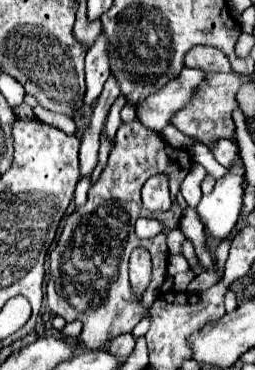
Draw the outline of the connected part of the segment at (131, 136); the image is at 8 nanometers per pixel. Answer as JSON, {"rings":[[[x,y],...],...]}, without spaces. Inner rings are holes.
{"rings":[[[137,119],[133,123],[123,123],[115,135],[115,145],[111,147],[109,153],[109,161],[103,169],[103,173],[99,175],[99,179],[95,181],[95,185],[89,189],[87,193],[87,201],[77,207],[63,225],[61,237],[59,241],[53,245],[51,253],[49,253],[49,283],[47,283],[47,305],[49,309],[63,317],[65,321],[81,321],[83,323],[83,331],[79,333],[79,337],[75,339],[75,343],[79,347],[89,347],[89,349],[97,349],[103,347],[105,343],[113,340],[117,336],[132,332],[133,327],[145,317],[147,307],[143,307],[143,303],[139,303],[129,289],[129,255],[135,247],[149,247],[151,259],[153,259],[153,279],[149,283],[149,299],[155,299],[157,293],[155,289],[163,283],[163,279],[167,277],[167,247],[165,247],[165,235],[157,235],[155,239],[139,239],[135,235],[135,221],[141,217],[143,213],[143,203],[141,203],[141,189],[143,183],[151,177],[151,175],[167,175],[169,179],[169,189],[171,189],[171,199],[173,205],[169,211],[165,213],[157,213],[157,219],[161,219],[165,223],[165,227],[179,227],[179,219],[181,219],[181,207],[175,199],[181,181],[185,179],[185,175],[191,169],[191,155],[183,149],[175,149],[169,143],[165,143],[165,139],[155,133],[155,131],[145,131],[145,127],[141,127],[141,123],[137,123]]]}

